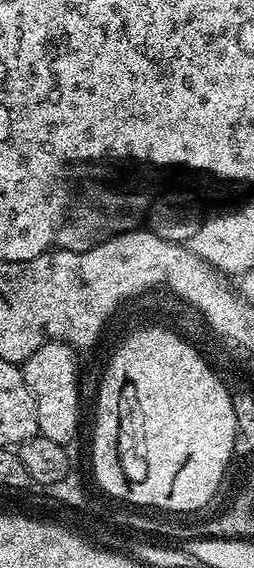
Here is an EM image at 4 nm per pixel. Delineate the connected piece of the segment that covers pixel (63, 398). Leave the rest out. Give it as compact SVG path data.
M46 341L20 366L28 391L32 391L32 399L36 403L39 434L64 446L71 444L70 440L78 433L78 420L84 416L84 410L78 403L80 368L74 356L75 350L65 341Z

